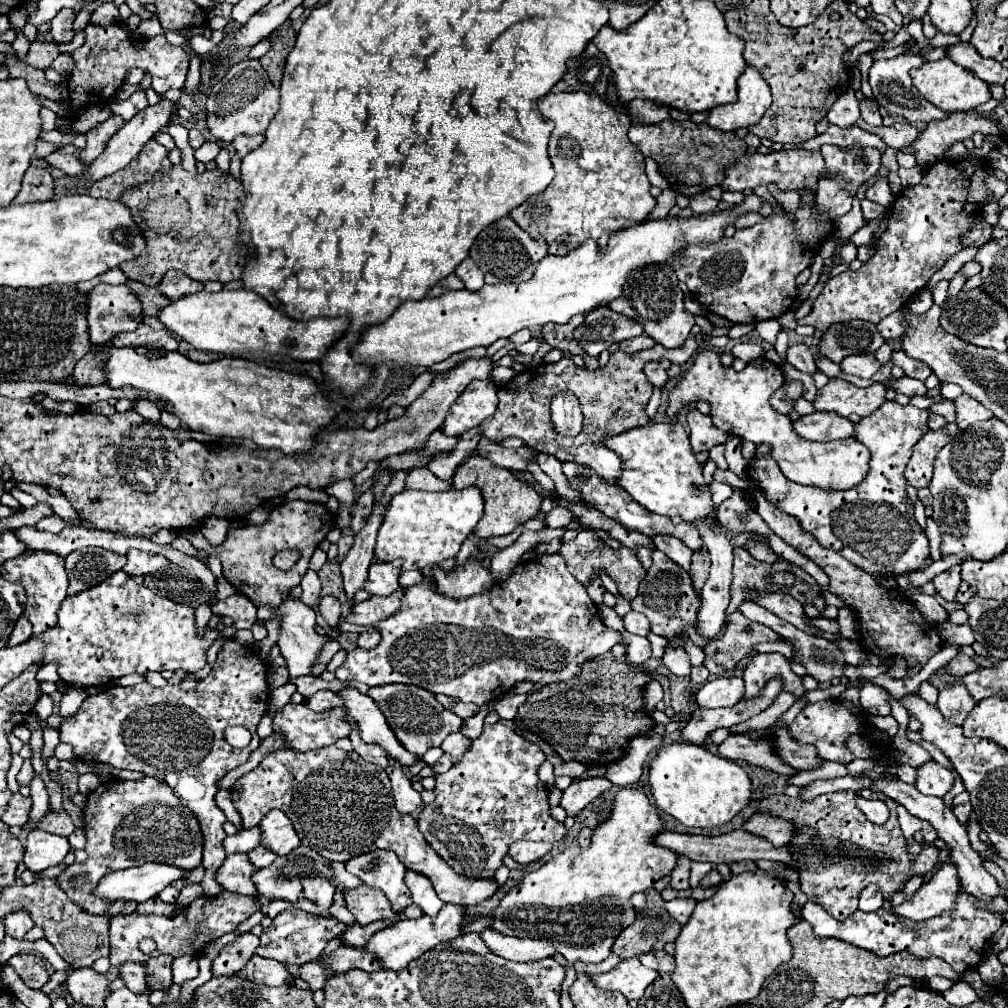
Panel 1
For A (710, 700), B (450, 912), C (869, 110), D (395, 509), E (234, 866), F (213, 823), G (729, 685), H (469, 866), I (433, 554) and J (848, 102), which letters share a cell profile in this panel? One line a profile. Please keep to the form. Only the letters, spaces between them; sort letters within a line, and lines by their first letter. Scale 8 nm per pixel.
A G
B
C
D I
E
F
H
J

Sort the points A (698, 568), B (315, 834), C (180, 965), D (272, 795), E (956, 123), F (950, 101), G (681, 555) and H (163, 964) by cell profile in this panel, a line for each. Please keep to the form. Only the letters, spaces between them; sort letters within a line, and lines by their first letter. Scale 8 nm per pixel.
A
B D
C
E
F
G
H

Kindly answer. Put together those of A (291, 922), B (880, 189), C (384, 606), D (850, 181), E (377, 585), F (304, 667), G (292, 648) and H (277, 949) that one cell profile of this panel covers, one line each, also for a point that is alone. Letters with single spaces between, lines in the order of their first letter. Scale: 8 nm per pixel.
A H
B
C
D
E
F G

